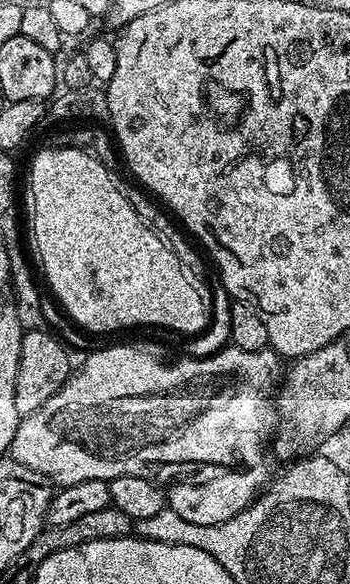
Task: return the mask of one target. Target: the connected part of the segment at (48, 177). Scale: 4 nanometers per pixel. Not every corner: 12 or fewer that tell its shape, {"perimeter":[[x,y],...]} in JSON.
{"perimeter":[[81,149],[31,159],[31,243],[87,331],[207,327],[207,299]]}

